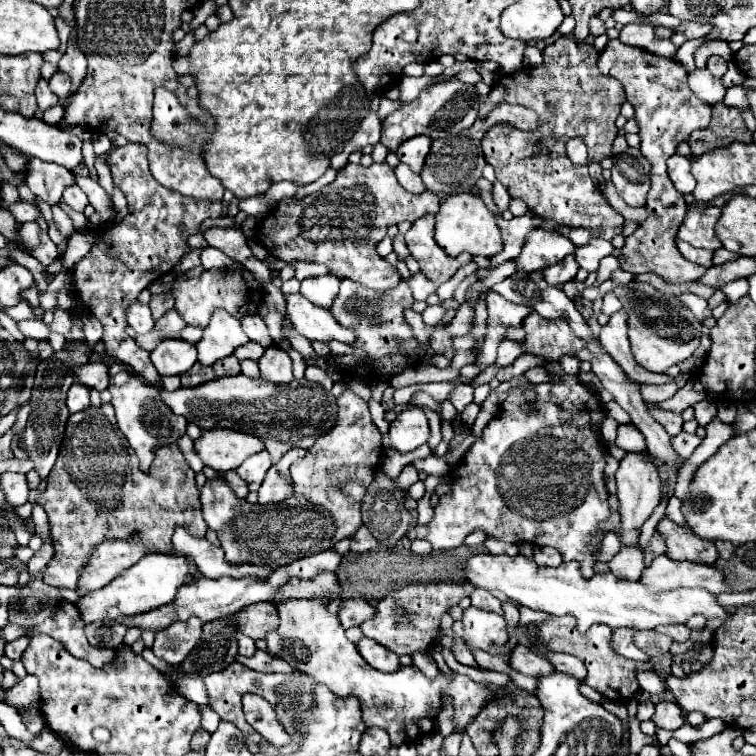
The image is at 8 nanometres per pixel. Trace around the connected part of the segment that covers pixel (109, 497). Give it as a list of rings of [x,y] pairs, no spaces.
[[[111,405],[89,407],[85,411],[69,415],[57,463],[49,473],[47,489],[37,499],[37,503],[43,505],[47,513],[51,543],[55,547],[51,563],[43,569],[43,581],[47,585],[75,591],[79,575],[85,569],[93,547],[97,547],[97,543],[103,543],[105,539],[127,539],[133,533],[141,533],[147,553],[169,553],[171,535],[177,525],[185,525],[185,529],[189,529],[197,537],[205,535],[207,525],[201,517],[195,473],[187,465],[179,445],[173,443],[169,447],[157,447],[157,451],[161,451],[161,455],[155,455],[149,473],[141,471],[135,451],[129,447],[125,435],[117,427],[117,419]]]

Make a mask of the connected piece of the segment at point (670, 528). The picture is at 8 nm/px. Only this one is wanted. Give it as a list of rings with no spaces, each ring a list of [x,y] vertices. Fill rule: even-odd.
[[[663,517],[657,525],[657,533],[667,543],[667,553],[675,561],[693,561],[693,563],[707,563],[713,565],[717,559],[717,549],[713,541],[705,541],[699,535],[693,535],[689,527],[679,527],[667,517]]]

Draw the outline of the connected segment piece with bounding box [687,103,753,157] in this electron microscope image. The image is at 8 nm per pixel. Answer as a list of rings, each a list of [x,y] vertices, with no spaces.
[[[715,103],[709,127],[703,131],[693,131],[687,143],[691,147],[691,157],[697,157],[705,151],[727,147],[735,141],[751,143],[751,139],[753,133],[745,127],[741,111],[737,107],[727,107],[725,103]]]

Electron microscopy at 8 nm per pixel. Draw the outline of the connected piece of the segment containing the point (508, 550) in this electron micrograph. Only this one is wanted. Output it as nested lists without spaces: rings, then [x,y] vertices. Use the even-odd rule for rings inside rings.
[[[490,537],[485,539],[484,545],[489,553],[494,555],[506,554],[509,556],[515,556],[519,553],[518,546],[516,544],[507,543]]]

